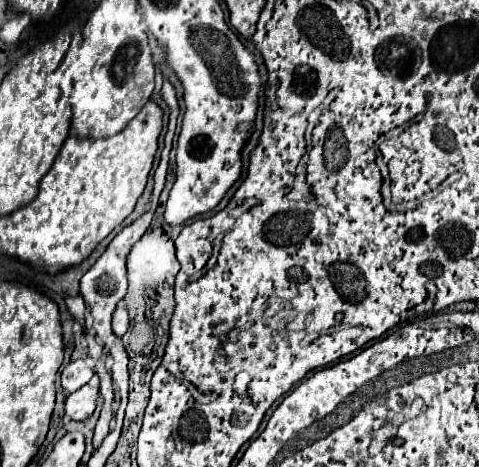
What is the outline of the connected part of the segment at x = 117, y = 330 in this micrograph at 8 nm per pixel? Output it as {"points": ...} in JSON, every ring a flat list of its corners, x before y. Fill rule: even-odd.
{"points":[[123,302,117,306,117,310,113,312,113,334,115,336,123,336,129,328,129,316,127,316,127,310,123,306]]}

